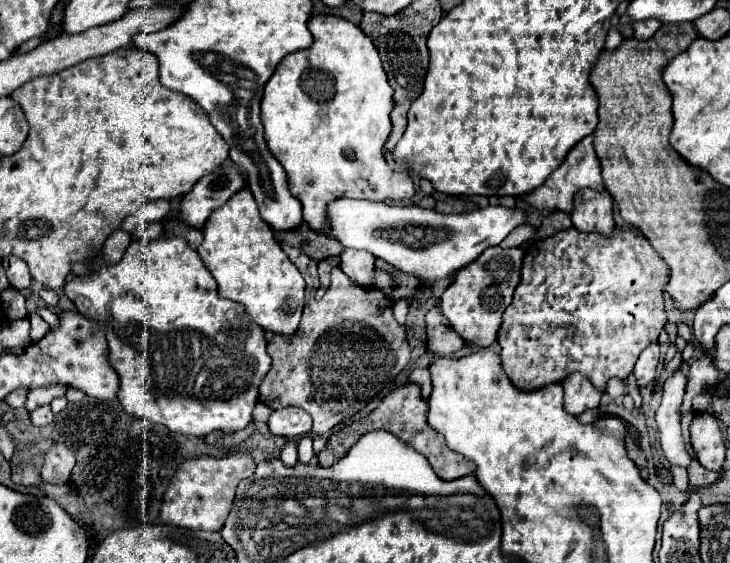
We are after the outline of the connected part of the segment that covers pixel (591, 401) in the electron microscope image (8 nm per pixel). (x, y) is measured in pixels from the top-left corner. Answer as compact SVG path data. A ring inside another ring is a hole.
M573 373L573 375L565 377L561 385L565 391L565 411L569 415L579 415L587 409L599 407L601 391L597 391L593 387L593 383L589 383L589 379L585 379L585 375Z

